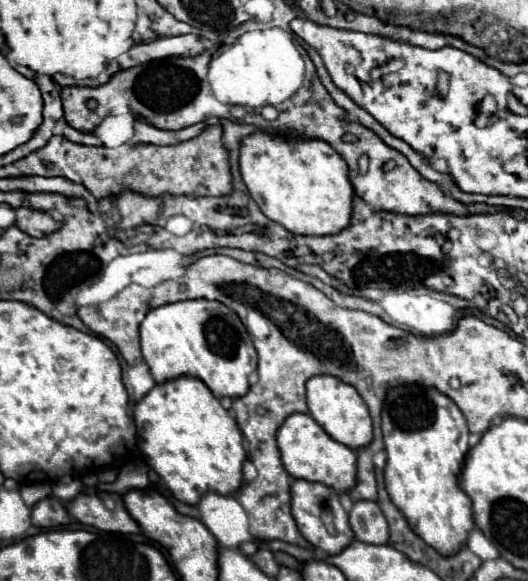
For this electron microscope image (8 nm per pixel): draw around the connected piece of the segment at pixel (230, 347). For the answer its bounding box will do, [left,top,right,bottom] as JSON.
[140,299,256,399]

